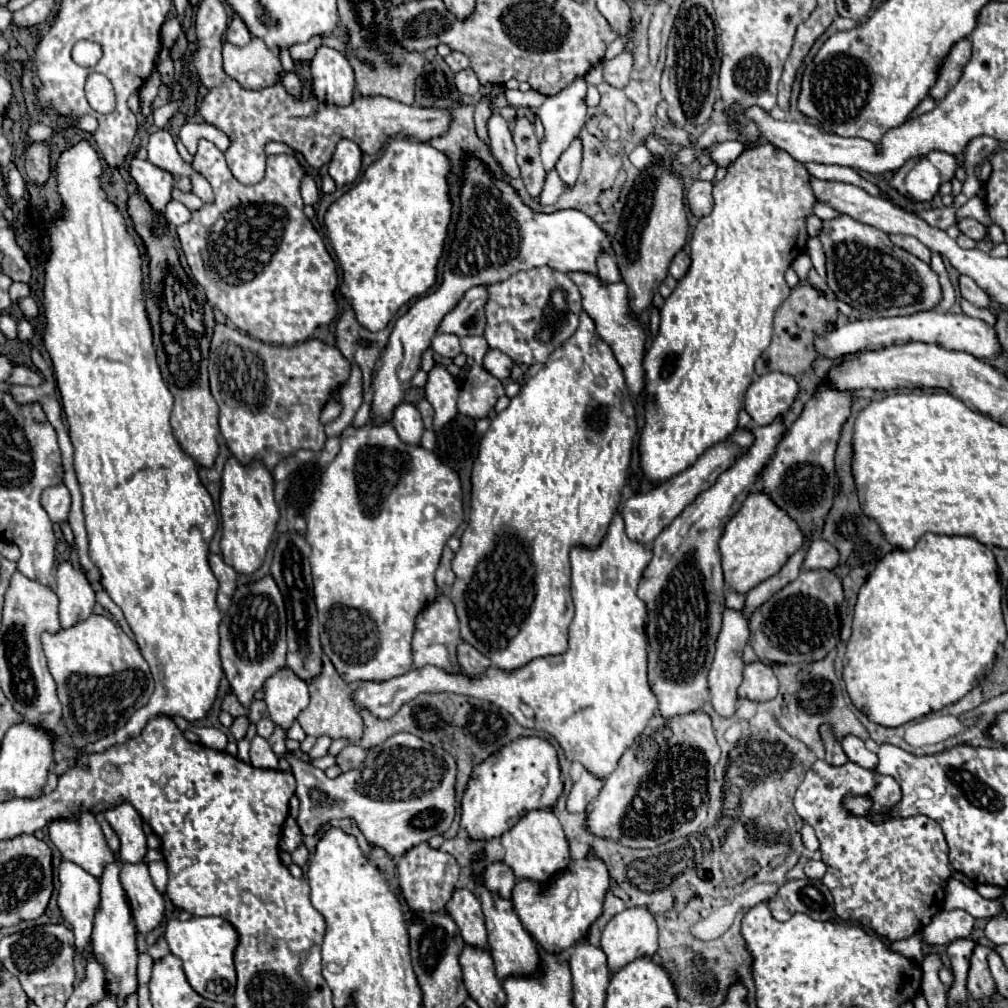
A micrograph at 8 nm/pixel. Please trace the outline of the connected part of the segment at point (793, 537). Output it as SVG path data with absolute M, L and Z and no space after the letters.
M764 491L750 493L738 513L728 521L724 535L720 539L720 553L722 553L722 569L726 583L736 593L746 593L764 579L776 575L788 557L802 547L804 535L800 533L800 525L784 513L784 509L776 509L772 505L772 497Z

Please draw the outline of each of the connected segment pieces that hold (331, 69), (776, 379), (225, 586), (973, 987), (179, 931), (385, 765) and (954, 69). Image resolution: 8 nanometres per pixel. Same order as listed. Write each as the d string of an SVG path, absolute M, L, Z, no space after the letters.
M320 45L312 63L312 87L320 101L348 105L354 93L354 71L346 55L328 45Z
M766 373L748 387L744 407L756 425L770 425L792 407L798 393L800 385L794 377L784 373Z
M210 553L208 561L210 561L212 573L214 573L216 579L218 579L216 603L218 603L218 609L224 613L224 611L228 609L230 599L232 599L232 593L234 593L234 589L236 589L236 571L234 571L230 565L226 565L220 555Z
M976 945L972 959L970 959L970 971L968 971L968 991L972 999L986 999L994 997L996 983L992 981L992 973L988 969L988 953L992 951L990 945Z
M192 917L188 921L170 919L164 935L170 951L182 959L182 967L192 989L210 1001L232 1003L236 989L234 969L234 951L238 945L236 929L222 917Z
M396 733L388 741L384 741L384 745L372 747L368 751L366 761L360 767L350 769L348 773L342 773L336 779L328 779L322 769L316 769L308 761L298 759L294 753L286 753L284 759L290 763L294 779L298 779L298 799L300 799L298 825L300 825L302 833L306 833L306 835L314 835L330 819L352 817L358 823L360 831L364 833L364 837L368 839L370 845L378 845L378 847L386 849L392 857L398 859L414 845L428 841L430 837L434 837L438 833L444 833L454 821L456 759L448 751L444 751L440 745L426 743L412 733Z
M962 39L952 47L950 55L944 61L944 67L940 69L936 85L930 89L930 95L936 101L940 101L952 89L952 85L956 85L956 81L964 71L964 65L970 61L970 55L972 55L972 43L968 39Z

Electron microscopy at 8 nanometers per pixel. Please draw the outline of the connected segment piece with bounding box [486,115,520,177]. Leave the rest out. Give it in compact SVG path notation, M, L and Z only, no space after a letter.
M492 115L486 123L488 127L488 137L490 137L490 147L500 163L500 167L516 177L520 171L518 171L518 165L516 165L516 147L512 143L512 133L508 129L508 123L504 121L502 115Z

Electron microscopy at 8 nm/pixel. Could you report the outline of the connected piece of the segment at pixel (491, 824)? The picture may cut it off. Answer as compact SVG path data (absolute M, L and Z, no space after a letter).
M518 737L474 767L462 797L462 827L472 839L500 837L532 809L552 807L562 795L560 763L556 747L544 737Z

